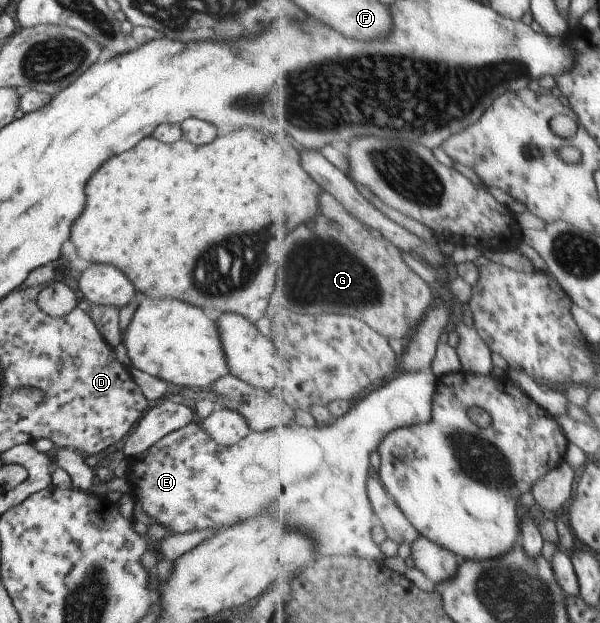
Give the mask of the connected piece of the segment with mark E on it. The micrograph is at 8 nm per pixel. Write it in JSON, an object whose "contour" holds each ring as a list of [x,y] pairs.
{"contour":[[[421,370],[418,372],[405,372],[405,373],[399,373],[399,375],[396,378],[393,378],[390,382],[388,382],[387,385],[384,385],[383,387],[379,388],[378,390],[375,390],[375,393],[370,393],[367,397],[364,397],[363,399],[359,400],[351,407],[351,409],[340,418],[336,418],[333,423],[331,424],[319,424],[314,423],[309,420],[300,419],[296,423],[293,423],[292,425],[286,426],[285,428],[283,426],[277,426],[276,428],[271,428],[262,432],[249,432],[245,437],[242,437],[241,440],[237,441],[236,444],[228,445],[227,447],[223,447],[220,445],[217,445],[208,435],[204,432],[202,429],[202,426],[197,426],[196,422],[189,422],[187,425],[184,425],[183,427],[180,427],[179,429],[167,432],[164,436],[161,436],[161,439],[158,439],[156,442],[153,442],[151,445],[147,446],[140,454],[134,455],[134,457],[127,456],[125,460],[126,466],[128,467],[128,470],[126,471],[126,481],[130,482],[133,488],[132,496],[133,503],[136,502],[141,505],[141,509],[143,510],[143,513],[147,515],[147,517],[151,517],[153,521],[155,521],[157,524],[160,524],[164,526],[165,528],[169,529],[169,531],[173,531],[174,534],[186,534],[187,532],[192,532],[195,530],[220,530],[229,526],[232,526],[233,524],[238,524],[239,522],[244,522],[245,520],[251,519],[253,516],[257,516],[259,514],[267,513],[268,509],[271,507],[271,503],[275,501],[275,509],[283,509],[283,497],[285,497],[285,507],[289,509],[289,511],[285,511],[287,515],[290,515],[290,521],[293,522],[293,525],[296,526],[296,529],[301,533],[307,533],[307,536],[310,539],[313,539],[315,543],[317,543],[317,551],[316,555],[319,555],[319,557],[323,557],[324,555],[353,555],[353,557],[360,557],[361,559],[366,560],[375,560],[377,563],[383,563],[382,561],[385,559],[386,555],[383,553],[383,550],[381,549],[380,544],[375,543],[375,539],[373,539],[373,526],[377,523],[377,517],[376,513],[374,512],[374,506],[372,505],[372,501],[370,500],[369,496],[369,489],[368,489],[368,478],[369,477],[369,467],[371,467],[371,463],[369,463],[369,455],[373,453],[373,451],[378,451],[379,447],[382,445],[382,441],[386,439],[387,436],[390,435],[391,432],[396,430],[397,428],[402,428],[405,426],[420,424],[420,423],[427,423],[428,421],[432,420],[432,413],[434,412],[434,393],[437,392],[437,387],[439,385],[439,377],[433,373],[433,371],[429,370]]]}

